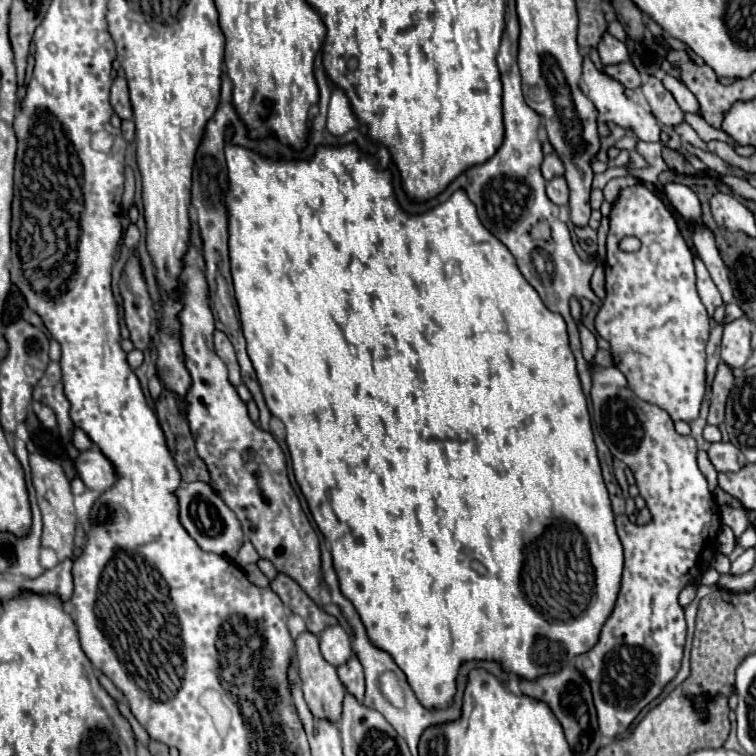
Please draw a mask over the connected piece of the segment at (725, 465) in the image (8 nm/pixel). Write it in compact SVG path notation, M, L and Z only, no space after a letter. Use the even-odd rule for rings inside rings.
M724 441L712 443L708 449L708 457L710 457L712 465L716 467L716 471L720 471L720 473L738 471L746 463L742 451L738 447L734 447L730 441L728 443L724 443Z

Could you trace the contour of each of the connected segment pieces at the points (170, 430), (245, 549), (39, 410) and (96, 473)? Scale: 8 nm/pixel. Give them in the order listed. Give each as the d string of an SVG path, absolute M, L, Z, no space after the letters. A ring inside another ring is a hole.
M164 391L156 403L156 415L166 437L166 445L174 457L174 463L182 475L184 483L210 483L210 473L206 463L194 451L194 439L190 427L180 413L180 401L176 395Z
M244 543L236 555L236 563L240 563L242 567L248 565L248 563L256 563L260 559L260 555L254 551L254 545L252 543Z
M34 403L34 413L36 413L36 417L40 419L40 423L42 423L44 427L48 427L48 429L58 429L58 421L56 421L54 411L52 411L50 407L46 407L46 405L42 405L42 403Z
M92 447L92 449L82 451L78 455L76 473L82 479L82 483L90 491L96 491L96 493L106 491L116 481L116 473L114 473L112 463L104 457L104 453L98 447Z

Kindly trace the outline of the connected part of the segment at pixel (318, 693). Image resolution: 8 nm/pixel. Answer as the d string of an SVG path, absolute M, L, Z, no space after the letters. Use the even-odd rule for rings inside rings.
M302 633L296 639L296 653L298 653L298 673L302 679L302 691L304 699L314 715L314 719L330 719L330 723L336 723L342 717L342 703L344 703L344 685L340 683L336 675L336 667L324 661L318 649L318 637L312 633Z

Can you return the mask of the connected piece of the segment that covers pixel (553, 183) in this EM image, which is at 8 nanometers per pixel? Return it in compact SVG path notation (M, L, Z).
M554 177L546 181L546 195L554 205L566 205L568 203L568 187L564 177Z

